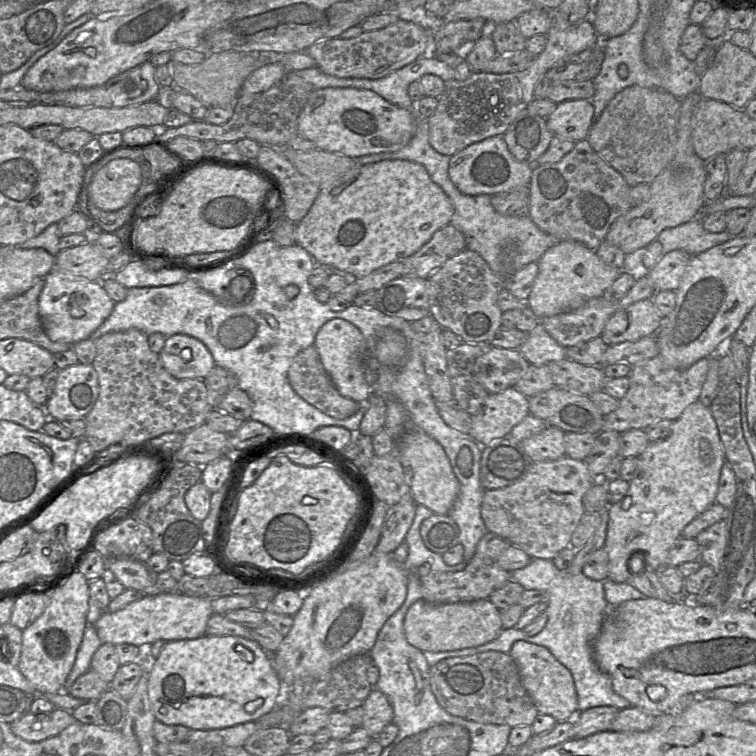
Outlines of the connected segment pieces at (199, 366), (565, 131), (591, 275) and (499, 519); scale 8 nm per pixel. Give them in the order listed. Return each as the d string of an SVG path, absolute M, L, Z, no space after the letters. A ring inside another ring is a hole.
M185 334L167 337L159 355L165 370L177 379L204 379L216 365L207 346Z
M586 99L560 102L545 120L553 135L574 142L582 141L587 139L594 124L594 106Z
M564 240L559 241L550 247L537 261L538 274L533 282L531 293L528 297L528 308L539 318L551 317L563 312L575 310L583 306L592 298L603 296L605 290L610 287L623 273L623 269L618 269L605 264L596 255L594 250L585 245Z
M564 456L555 461L533 462L520 482L484 492L481 516L489 532L500 536L531 558L553 560L559 552L570 546L572 535L585 513L583 497L597 482L598 479L591 475L584 461Z

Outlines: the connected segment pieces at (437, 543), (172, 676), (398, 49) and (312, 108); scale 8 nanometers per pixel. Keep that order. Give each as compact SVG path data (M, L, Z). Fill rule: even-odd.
M433 514L422 522L420 532L426 547L440 555L460 544L459 527L448 515Z
M204 635L196 639L184 639L169 641L162 649L160 655L155 660L153 665L149 682L148 682L148 696L152 705L153 713L156 720L161 721L167 725L183 725L194 730L214 730L224 729L235 725L243 724L249 721L256 721L265 714L268 714L279 704L283 697L283 685L275 671L274 664L272 662L272 655L265 651L261 645L253 640L240 636L216 636L216 635ZM242 645L247 650L254 654L254 660L247 662L241 655L244 653L236 651L236 646Z
M399 19L383 29L363 32L361 35L342 39L340 37L326 39L314 43L305 51L315 61L315 67L321 72L338 78L380 79L422 57L426 53L434 53L433 32L407 20Z
M314 88L297 125L298 135L313 142L317 149L350 158L398 151L409 143L415 132L411 110L391 104L371 90L354 88Z

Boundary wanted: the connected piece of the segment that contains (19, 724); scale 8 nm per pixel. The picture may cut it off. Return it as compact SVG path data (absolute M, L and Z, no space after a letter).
M55 708L49 713L28 713L10 723L12 732L30 742L40 742L58 735L70 725L76 723L71 711Z

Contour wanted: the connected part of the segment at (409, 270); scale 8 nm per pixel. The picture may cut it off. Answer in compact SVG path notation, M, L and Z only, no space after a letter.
M452 225L437 230L431 239L413 255L401 259L404 276L426 278L439 269L447 260L466 249L463 233Z

